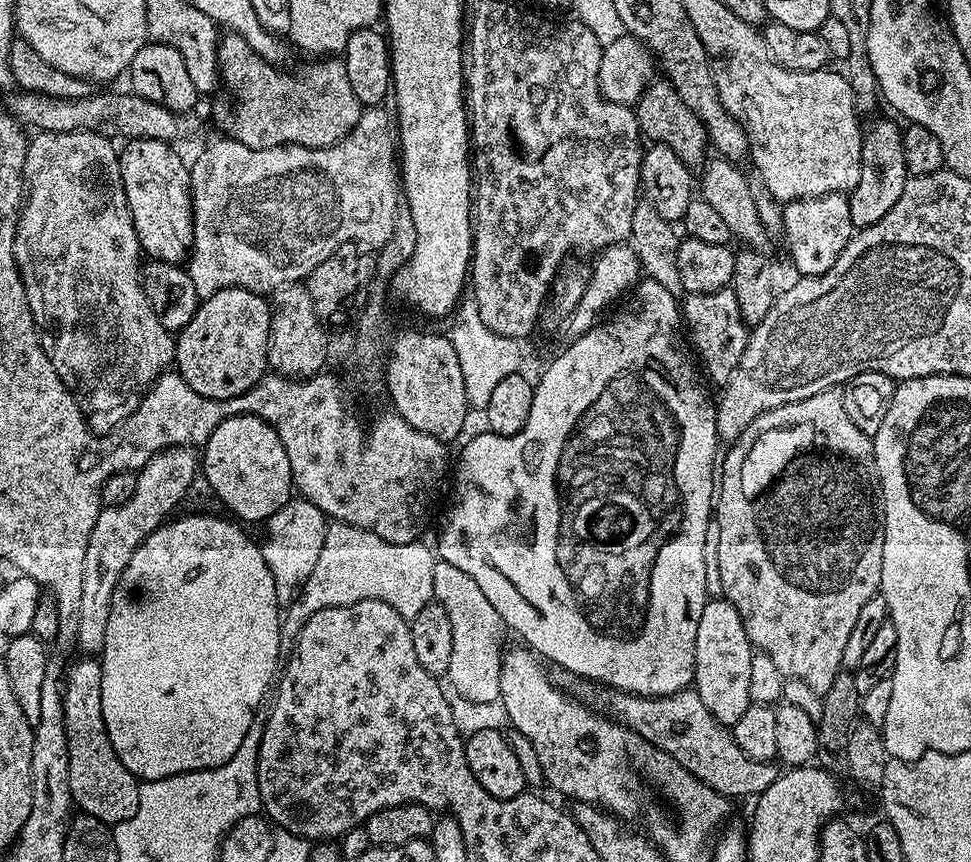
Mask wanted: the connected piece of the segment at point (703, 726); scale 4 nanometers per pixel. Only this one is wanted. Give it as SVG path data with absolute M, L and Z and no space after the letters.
M615 690L605 693L604 704L615 719L642 734L646 742L670 754L670 758L690 770L694 778L706 782L706 786L710 786L715 792L721 792L729 798L756 798L775 782L777 765L742 754L738 742L734 742L731 727L718 722L718 718L714 718L714 714L706 710L706 702L702 702L702 698L694 690L676 692L672 696L636 696L632 692Z

